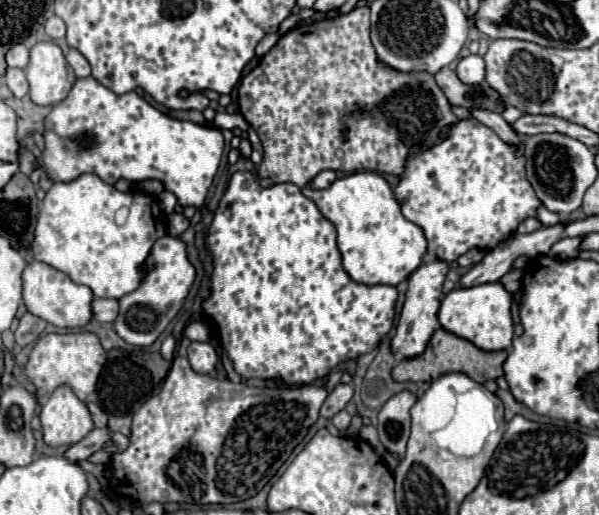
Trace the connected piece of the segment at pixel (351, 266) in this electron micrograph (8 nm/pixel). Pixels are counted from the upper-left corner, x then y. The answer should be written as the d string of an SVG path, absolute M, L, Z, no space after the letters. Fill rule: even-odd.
M356 172L356 174L336 178L332 182L332 186L326 188L326 190L312 190L312 188L306 186L302 192L310 200L314 200L316 206L320 208L320 212L336 226L338 248L342 252L344 270L350 274L352 280L356 280L360 284L368 284L368 286L372 286L372 284L396 286L402 280L406 280L422 264L422 256L426 252L424 232L422 232L420 226L416 226L414 222L410 222L402 216L390 184L380 174L376 174L376 172Z

